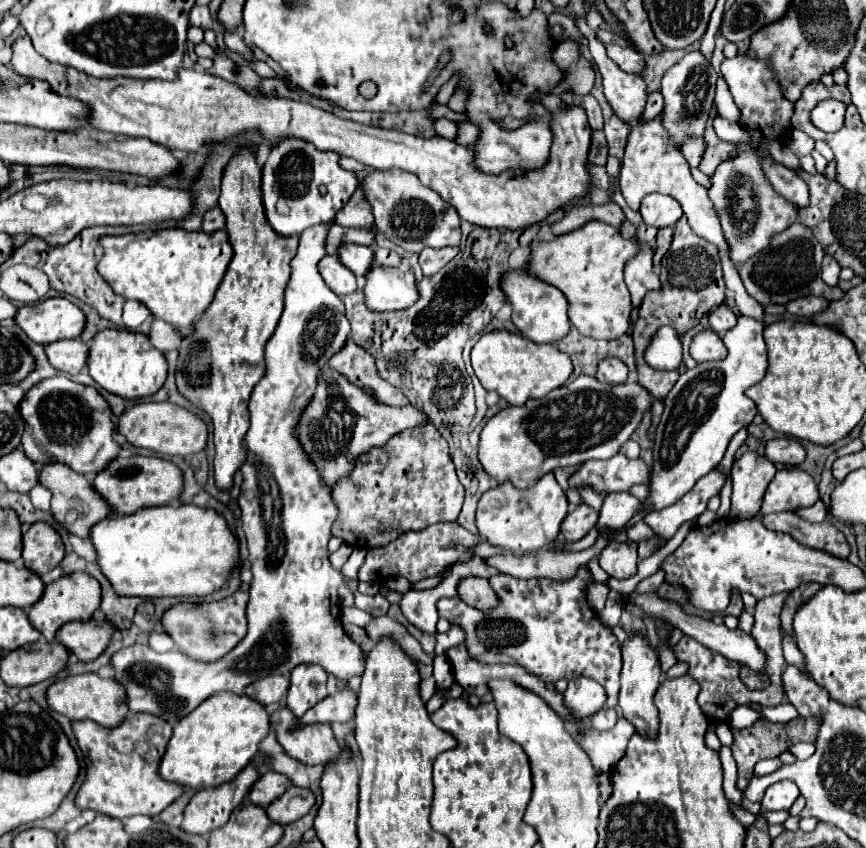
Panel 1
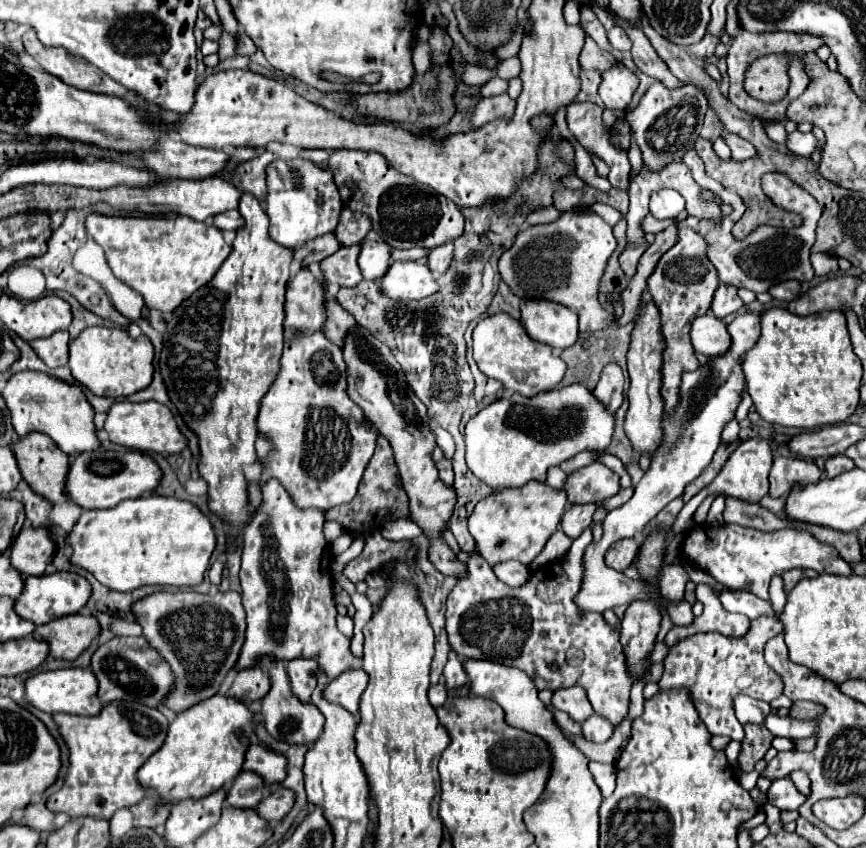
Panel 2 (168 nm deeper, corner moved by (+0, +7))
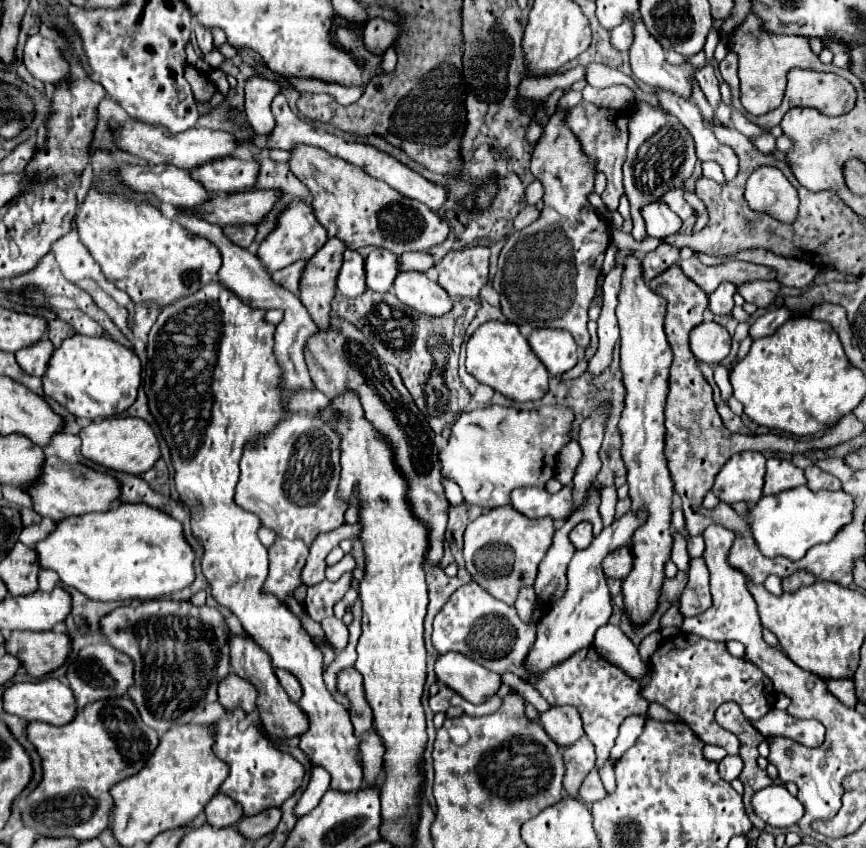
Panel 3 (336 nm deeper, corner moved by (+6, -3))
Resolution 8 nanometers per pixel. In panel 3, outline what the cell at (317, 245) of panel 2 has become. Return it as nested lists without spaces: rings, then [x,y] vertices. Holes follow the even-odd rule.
[[[298,260],[298,264],[288,264],[286,268],[282,268],[282,270],[274,272],[274,274],[272,274],[272,278],[274,278],[274,282],[276,282],[276,284],[280,284],[280,286],[288,288],[290,292],[298,294],[300,278],[302,278],[302,272],[304,272],[306,264],[308,264],[308,260]]]

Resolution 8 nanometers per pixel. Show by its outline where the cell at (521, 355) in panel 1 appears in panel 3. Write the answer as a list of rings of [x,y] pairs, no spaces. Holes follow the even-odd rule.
[[[486,322],[482,324],[466,344],[466,370],[480,382],[508,400],[514,402],[536,402],[542,400],[548,392],[550,374],[538,356],[530,350],[528,340],[520,334],[516,324],[510,322]]]

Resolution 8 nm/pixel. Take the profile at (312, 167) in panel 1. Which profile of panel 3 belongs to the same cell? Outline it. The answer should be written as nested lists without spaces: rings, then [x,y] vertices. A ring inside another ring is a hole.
[[[296,198],[284,212],[280,212],[278,222],[276,222],[276,228],[262,240],[260,250],[258,250],[258,256],[264,262],[264,266],[270,272],[274,272],[274,270],[280,270],[280,268],[296,262],[296,260],[312,258],[324,246],[326,240],[328,240],[328,232],[318,222],[312,204]]]

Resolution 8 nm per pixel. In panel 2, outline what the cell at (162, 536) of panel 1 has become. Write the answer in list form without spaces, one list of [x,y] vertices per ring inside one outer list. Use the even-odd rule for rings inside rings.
[[[146,496],[136,500],[124,500],[110,510],[88,510],[82,512],[72,532],[66,536],[72,546],[70,562],[94,574],[94,578],[110,590],[132,592],[140,586],[198,586],[208,570],[210,556],[216,546],[214,530],[210,520],[190,502],[164,496]]]

